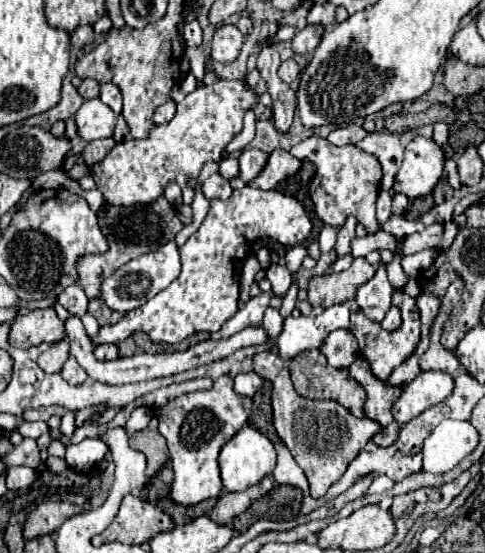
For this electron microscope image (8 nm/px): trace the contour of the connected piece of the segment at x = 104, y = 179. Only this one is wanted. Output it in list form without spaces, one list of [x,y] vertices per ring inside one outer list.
[[[221,79],[215,85],[199,85],[197,91],[189,93],[181,103],[177,103],[175,117],[169,123],[155,127],[147,139],[129,139],[129,141],[117,143],[103,161],[99,161],[91,167],[91,175],[97,183],[97,189],[105,195],[105,201],[109,205],[129,207],[129,205],[135,205],[135,203],[155,201],[157,197],[163,195],[165,185],[171,183],[171,181],[179,183],[181,179],[185,179],[185,185],[187,185],[189,179],[199,177],[205,163],[209,163],[209,161],[219,163],[225,157],[227,145],[243,129],[245,111],[251,109],[255,105],[255,101],[257,101],[255,91],[247,85],[243,85],[241,81]]]

